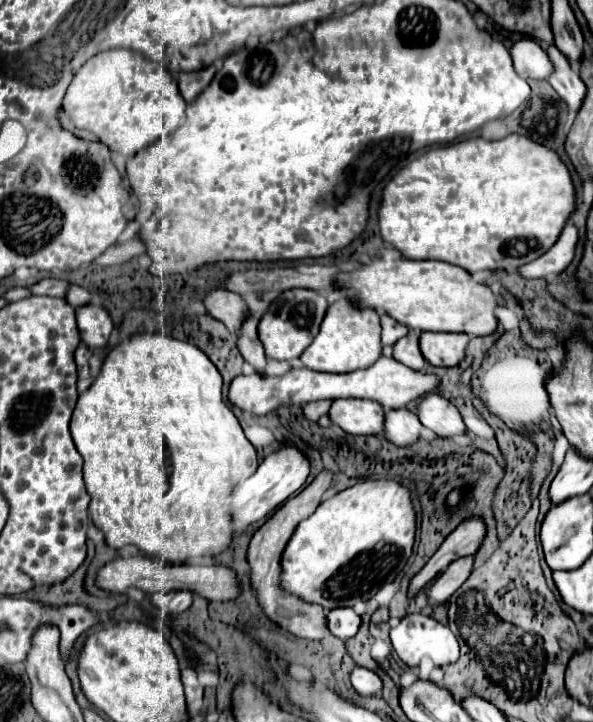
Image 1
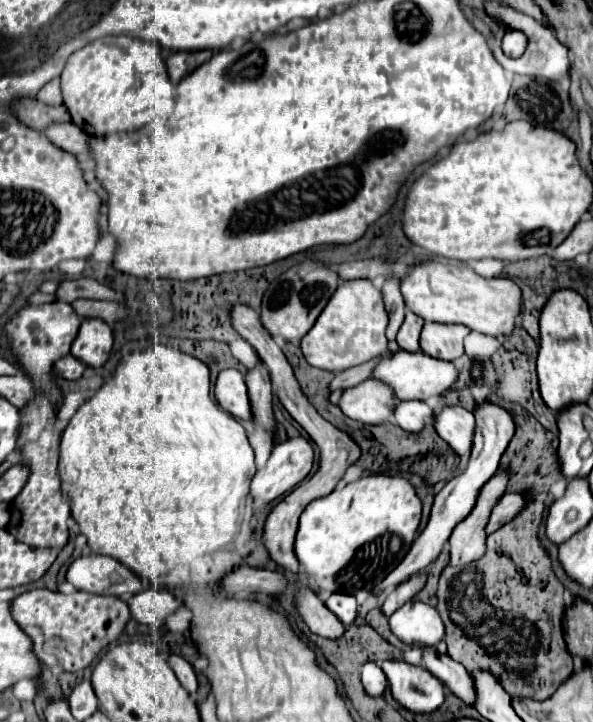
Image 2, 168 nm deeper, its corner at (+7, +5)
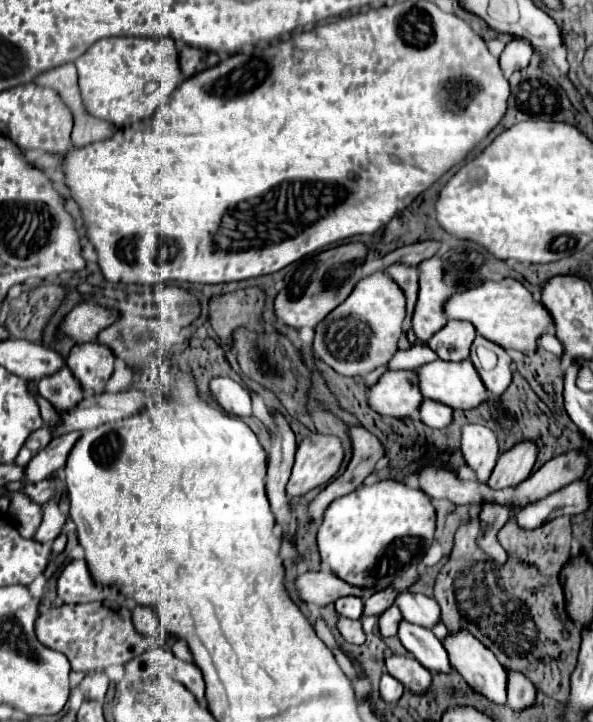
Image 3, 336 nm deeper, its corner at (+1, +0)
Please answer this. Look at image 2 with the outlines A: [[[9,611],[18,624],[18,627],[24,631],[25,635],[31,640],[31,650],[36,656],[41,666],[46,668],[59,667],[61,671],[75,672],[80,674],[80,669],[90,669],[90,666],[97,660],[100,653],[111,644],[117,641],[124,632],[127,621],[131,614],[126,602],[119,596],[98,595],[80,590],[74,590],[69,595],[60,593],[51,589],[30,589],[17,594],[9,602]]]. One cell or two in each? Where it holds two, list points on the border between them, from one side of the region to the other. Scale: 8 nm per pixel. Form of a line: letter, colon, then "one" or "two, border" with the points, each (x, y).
A: one

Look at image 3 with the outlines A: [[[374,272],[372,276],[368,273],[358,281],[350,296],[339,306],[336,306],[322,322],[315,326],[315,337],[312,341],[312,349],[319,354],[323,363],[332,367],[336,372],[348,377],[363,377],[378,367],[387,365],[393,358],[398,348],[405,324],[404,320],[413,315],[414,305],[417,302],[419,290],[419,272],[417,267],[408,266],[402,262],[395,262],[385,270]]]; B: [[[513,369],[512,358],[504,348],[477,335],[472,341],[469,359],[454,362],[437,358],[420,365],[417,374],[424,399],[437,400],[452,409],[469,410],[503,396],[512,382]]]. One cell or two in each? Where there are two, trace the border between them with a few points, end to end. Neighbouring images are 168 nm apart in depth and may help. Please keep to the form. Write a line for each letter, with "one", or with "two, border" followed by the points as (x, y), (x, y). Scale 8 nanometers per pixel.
A: two, border (384, 270), (403, 292), (406, 300), (406, 316), (408, 318)
B: two, border (469, 358), (481, 378), (491, 398)

